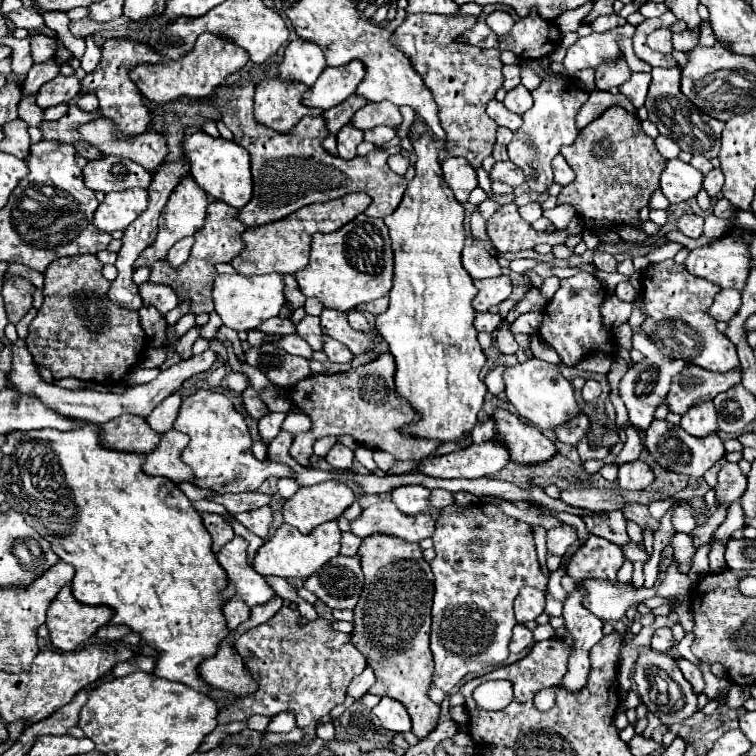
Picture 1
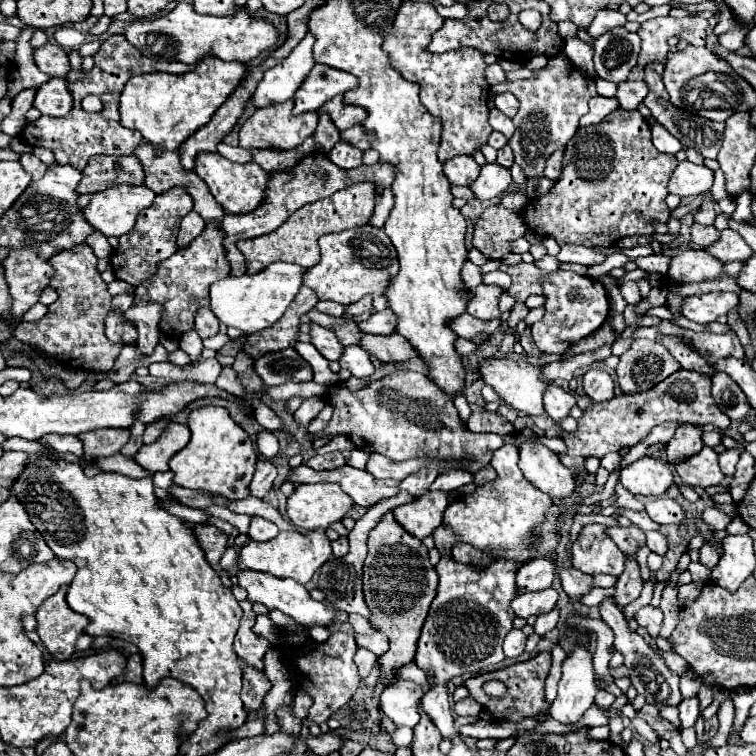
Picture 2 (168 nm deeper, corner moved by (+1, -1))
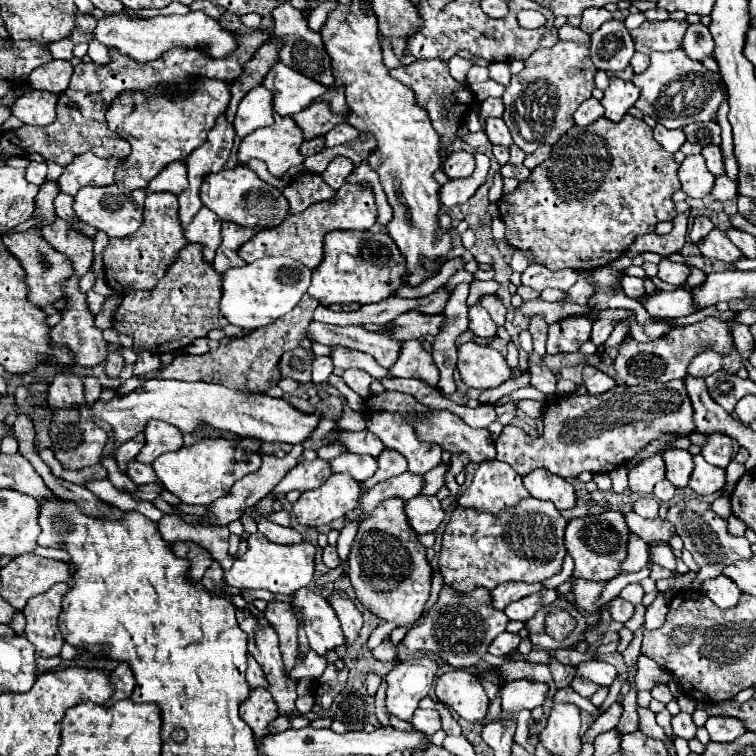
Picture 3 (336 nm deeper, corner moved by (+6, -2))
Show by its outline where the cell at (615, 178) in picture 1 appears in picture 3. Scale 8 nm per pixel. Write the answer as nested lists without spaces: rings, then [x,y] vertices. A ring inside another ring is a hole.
[[[625,114],[625,118],[621,122],[607,122],[605,118],[599,118],[597,122],[585,126],[585,128],[579,128],[579,126],[573,126],[569,128],[559,140],[557,140],[557,146],[551,148],[551,156],[537,168],[531,170],[529,178],[525,182],[519,184],[517,190],[513,190],[511,194],[503,194],[497,202],[499,206],[499,218],[505,222],[507,230],[505,230],[505,238],[507,242],[511,242],[515,248],[523,250],[523,252],[529,252],[535,260],[535,264],[541,264],[541,266],[547,266],[549,270],[563,270],[563,268],[571,268],[571,270],[597,270],[597,268],[603,268],[607,266],[609,262],[617,260],[621,254],[627,252],[627,248],[635,242],[635,238],[643,236],[643,234],[649,234],[655,230],[655,226],[663,220],[673,220],[677,216],[677,210],[675,210],[675,202],[673,202],[673,194],[675,190],[681,188],[681,182],[677,178],[677,170],[679,170],[679,164],[675,162],[675,156],[661,150],[661,146],[657,146],[655,138],[653,138],[653,130],[643,122],[643,120],[637,120],[629,114]]]

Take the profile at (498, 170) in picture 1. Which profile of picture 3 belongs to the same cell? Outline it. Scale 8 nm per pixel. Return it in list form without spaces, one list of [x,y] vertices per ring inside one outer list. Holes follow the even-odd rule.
[[[477,152],[475,160],[477,160],[475,172],[469,178],[465,178],[465,180],[449,180],[447,184],[441,186],[441,190],[439,190],[441,204],[459,206],[459,204],[467,202],[467,198],[471,198],[475,194],[475,190],[485,182],[487,170],[489,170],[489,158],[485,154]]]

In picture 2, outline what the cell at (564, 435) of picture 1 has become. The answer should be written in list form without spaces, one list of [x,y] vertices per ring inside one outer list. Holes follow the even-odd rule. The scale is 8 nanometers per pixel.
[[[550,385],[548,391],[544,393],[544,407],[546,407],[546,413],[556,421],[560,423],[562,419],[566,419],[570,415],[570,409],[576,405],[576,399],[574,395],[566,393],[564,389],[560,389],[558,385]]]

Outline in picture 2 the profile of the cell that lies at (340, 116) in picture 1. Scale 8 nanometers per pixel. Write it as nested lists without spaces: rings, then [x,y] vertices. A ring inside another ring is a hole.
[[[324,113],[320,115],[318,127],[314,131],[314,139],[316,139],[316,151],[320,153],[328,153],[340,139],[340,131],[336,129],[336,125],[330,121],[330,115]]]

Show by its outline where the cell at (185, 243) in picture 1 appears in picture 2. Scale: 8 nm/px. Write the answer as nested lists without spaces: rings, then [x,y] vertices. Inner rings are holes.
[[[188,213],[182,223],[180,223],[180,233],[178,233],[178,249],[184,249],[186,245],[190,245],[204,229],[204,219],[198,213]]]

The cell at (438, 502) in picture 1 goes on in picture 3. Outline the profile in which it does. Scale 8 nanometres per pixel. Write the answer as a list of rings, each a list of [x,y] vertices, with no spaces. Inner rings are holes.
[[[423,494],[405,502],[405,514],[409,518],[411,528],[417,534],[435,532],[445,518],[437,496],[423,496]]]

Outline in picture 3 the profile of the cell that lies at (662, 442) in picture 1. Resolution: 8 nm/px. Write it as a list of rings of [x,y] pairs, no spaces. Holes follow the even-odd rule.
[[[697,454],[693,460],[695,460],[695,470],[691,474],[689,488],[699,496],[719,492],[725,484],[725,468],[717,468],[717,466],[707,464],[701,454]]]

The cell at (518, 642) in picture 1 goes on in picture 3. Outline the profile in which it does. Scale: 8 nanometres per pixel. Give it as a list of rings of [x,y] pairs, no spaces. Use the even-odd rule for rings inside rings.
[[[503,632],[491,646],[489,646],[489,654],[493,656],[505,656],[509,654],[511,650],[515,650],[519,646],[521,638],[519,634],[509,634],[509,632]]]

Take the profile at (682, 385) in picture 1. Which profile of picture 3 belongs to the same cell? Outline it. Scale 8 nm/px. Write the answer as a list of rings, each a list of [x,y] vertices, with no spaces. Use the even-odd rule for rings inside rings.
[[[671,380],[667,384],[651,382],[643,386],[627,386],[617,384],[613,390],[593,396],[593,394],[565,394],[549,400],[543,410],[543,434],[537,438],[531,438],[517,426],[505,426],[497,444],[497,460],[507,462],[513,470],[517,470],[519,476],[529,474],[531,470],[543,468],[551,474],[557,474],[561,478],[575,478],[581,472],[611,472],[623,464],[627,464],[639,450],[643,450],[649,442],[661,438],[663,434],[679,434],[689,436],[695,432],[693,426],[693,408],[691,400],[687,396],[683,380]]]

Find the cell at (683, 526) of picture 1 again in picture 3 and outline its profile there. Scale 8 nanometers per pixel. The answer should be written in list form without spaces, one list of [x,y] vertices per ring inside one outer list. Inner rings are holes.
[[[637,498],[633,502],[633,512],[637,512],[643,518],[655,518],[659,510],[659,502],[655,498]]]

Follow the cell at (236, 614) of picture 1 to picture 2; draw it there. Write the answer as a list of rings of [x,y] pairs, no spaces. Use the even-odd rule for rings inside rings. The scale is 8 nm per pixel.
[[[248,599],[240,601],[240,607],[242,607],[242,619],[240,619],[240,627],[238,627],[238,633],[236,633],[236,639],[234,639],[234,651],[238,657],[242,657],[244,661],[248,661],[252,667],[256,669],[264,669],[262,667],[262,657],[268,649],[268,641],[264,639],[258,639],[252,631],[254,627],[254,619],[256,619],[256,613],[252,611],[252,605]]]

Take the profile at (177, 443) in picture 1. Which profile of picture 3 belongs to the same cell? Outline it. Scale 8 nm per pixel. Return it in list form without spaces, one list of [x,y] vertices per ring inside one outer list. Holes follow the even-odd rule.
[[[149,422],[143,430],[145,434],[145,446],[139,452],[137,460],[143,464],[151,464],[157,456],[175,452],[183,446],[183,434],[175,426],[169,426],[165,422]]]

